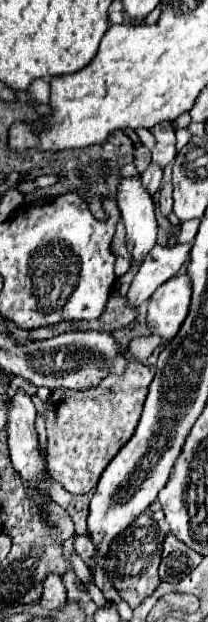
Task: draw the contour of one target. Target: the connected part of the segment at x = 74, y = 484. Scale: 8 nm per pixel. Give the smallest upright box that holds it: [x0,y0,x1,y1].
[38,360,154,494]

